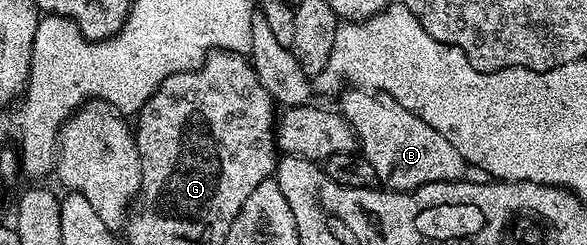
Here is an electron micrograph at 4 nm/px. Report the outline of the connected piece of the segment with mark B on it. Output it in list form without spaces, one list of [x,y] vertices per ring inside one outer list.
[[[355,87],[345,88],[339,97],[338,112],[354,131],[359,152],[370,159],[376,180],[385,190],[407,193],[426,183],[459,181],[465,176],[466,163],[458,150],[430,123],[422,123],[418,115],[402,107],[398,99]]]

